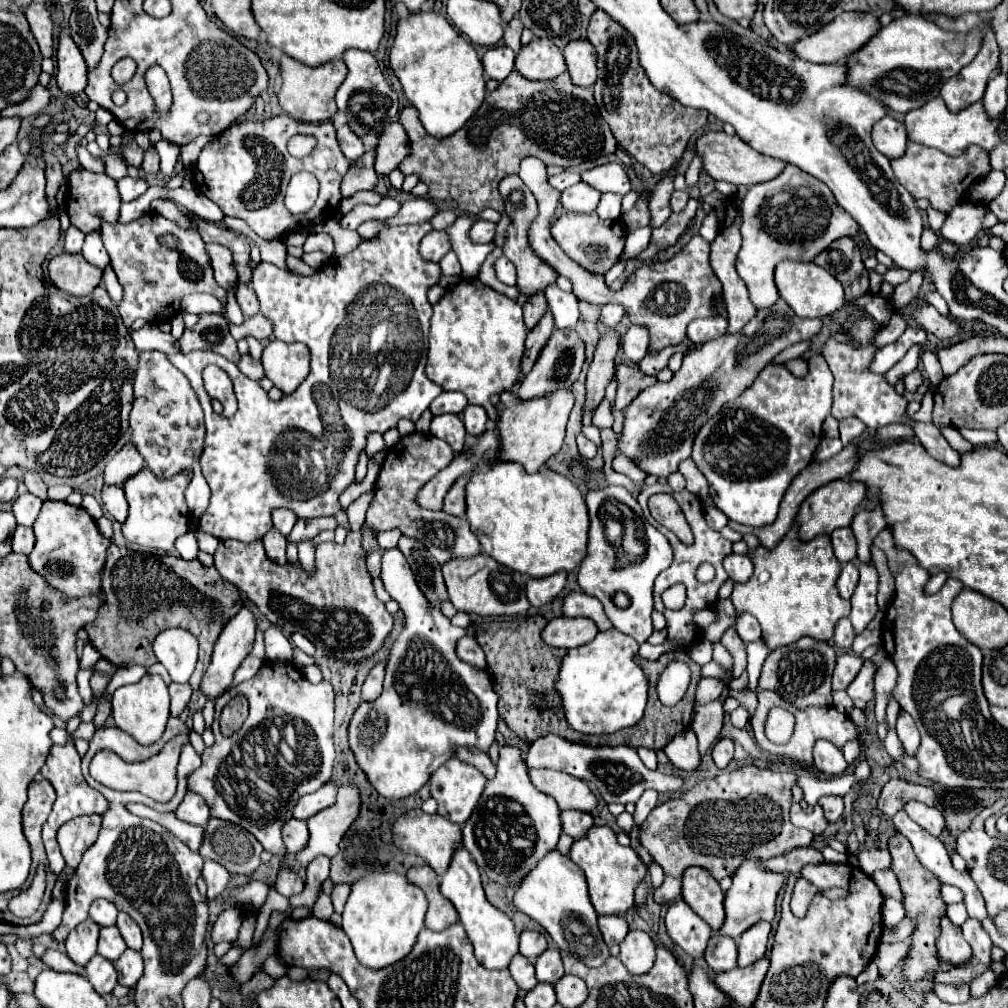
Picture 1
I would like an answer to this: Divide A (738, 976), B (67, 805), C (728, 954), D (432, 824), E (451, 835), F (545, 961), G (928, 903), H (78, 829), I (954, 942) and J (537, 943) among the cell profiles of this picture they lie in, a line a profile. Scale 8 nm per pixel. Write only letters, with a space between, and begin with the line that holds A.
A
B
C
D E
F
G
H
I
J

